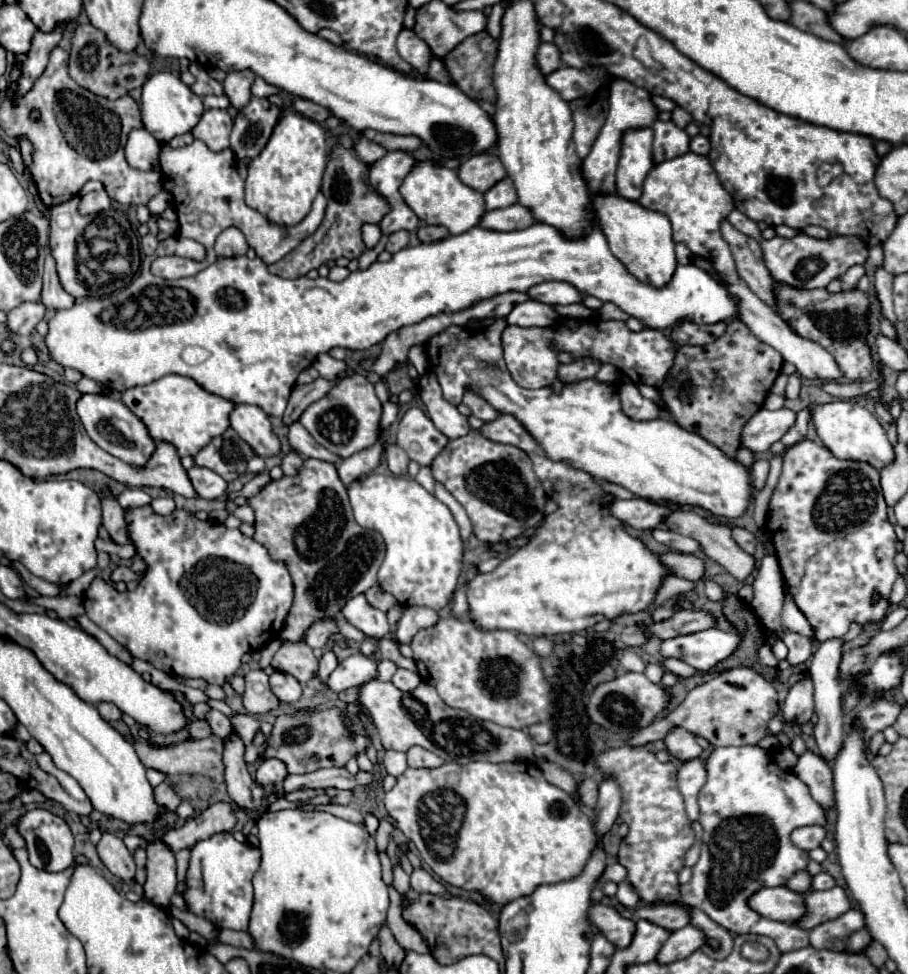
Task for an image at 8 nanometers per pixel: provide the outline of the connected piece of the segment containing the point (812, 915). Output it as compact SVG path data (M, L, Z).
M836 885L826 891L814 891L806 895L806 915L796 919L792 925L810 931L820 923L838 919L848 909L850 909L850 899L844 887Z

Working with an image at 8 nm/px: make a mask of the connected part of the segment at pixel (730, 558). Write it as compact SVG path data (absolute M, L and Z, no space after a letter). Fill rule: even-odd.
M672 511L662 521L668 529L700 541L704 553L744 581L754 571L754 557L744 553L732 539L728 525L710 523L692 511Z

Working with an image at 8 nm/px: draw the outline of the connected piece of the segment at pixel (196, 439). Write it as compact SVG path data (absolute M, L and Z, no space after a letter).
M166 375L154 383L126 389L122 393L122 403L140 417L140 421L144 421L154 441L172 443L178 457L196 455L204 445L208 445L208 441L222 435L230 427L228 413L234 407L232 401L206 393L190 377L182 375Z

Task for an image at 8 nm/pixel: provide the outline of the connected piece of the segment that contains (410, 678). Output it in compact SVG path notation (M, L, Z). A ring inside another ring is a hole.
M398 669L398 671L394 673L394 677L392 677L392 683L394 683L400 691L408 693L408 691L416 689L416 687L422 683L422 679L420 679L418 673L412 673L412 671L406 671L406 669Z

